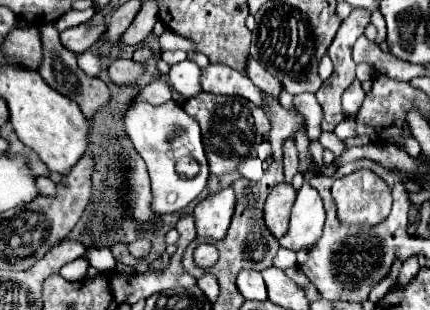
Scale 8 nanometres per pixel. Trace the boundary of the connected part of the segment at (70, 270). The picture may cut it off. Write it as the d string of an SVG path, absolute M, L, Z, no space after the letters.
M77 258L77 260L69 262L69 264L65 264L65 268L59 274L63 278L67 278L67 280L81 280L85 276L87 268L89 268L89 262L85 258Z

